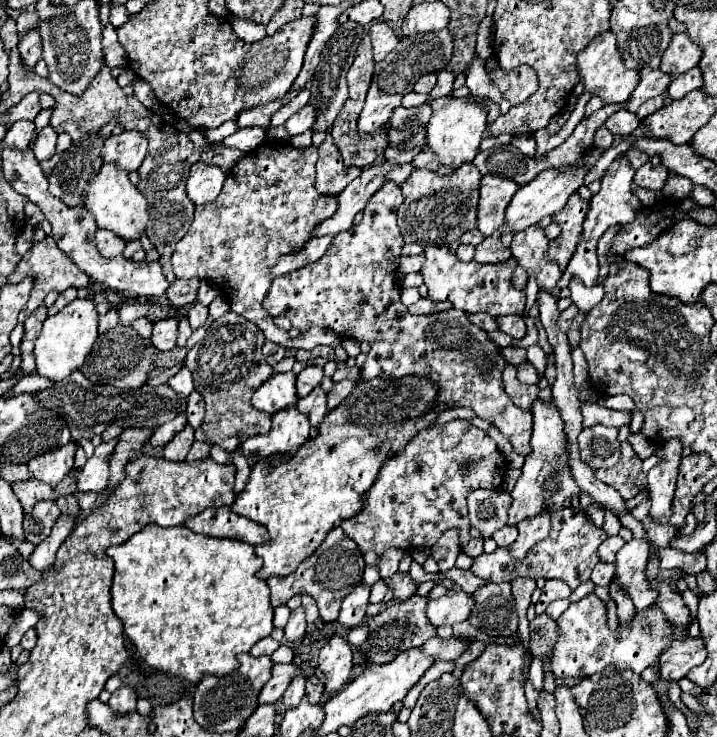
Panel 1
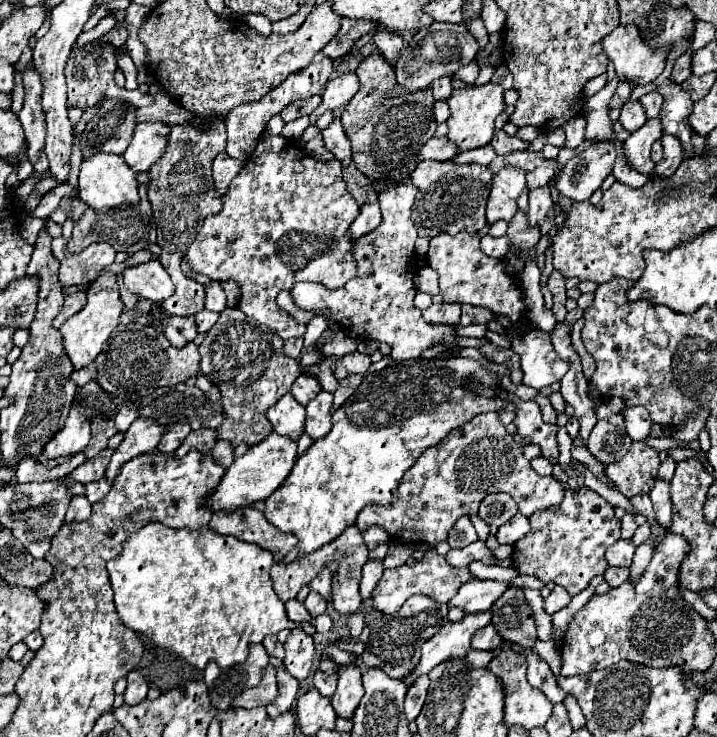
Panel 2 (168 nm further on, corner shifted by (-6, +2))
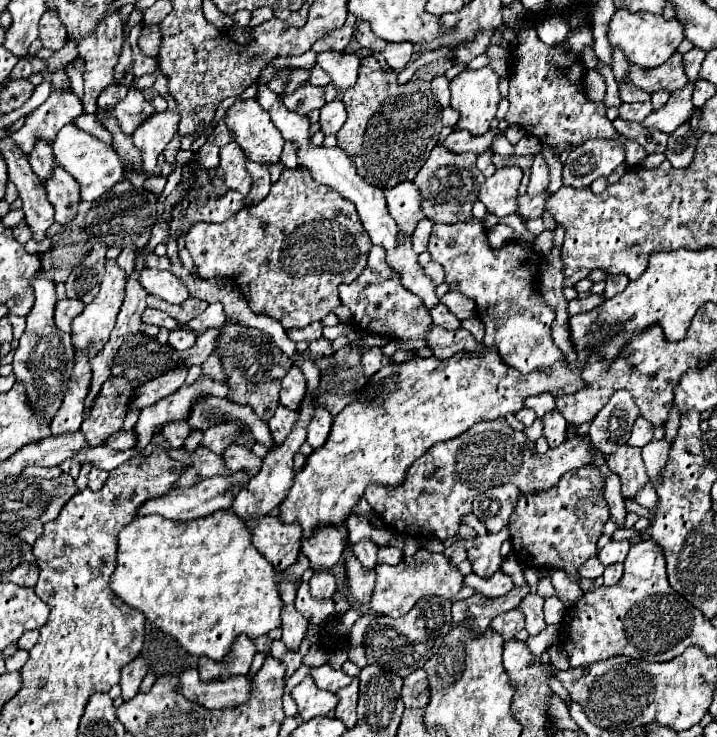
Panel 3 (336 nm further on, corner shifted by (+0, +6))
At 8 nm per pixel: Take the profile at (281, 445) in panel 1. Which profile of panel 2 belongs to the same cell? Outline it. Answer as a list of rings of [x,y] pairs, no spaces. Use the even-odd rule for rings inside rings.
[[[270,432],[262,442],[250,446],[244,456],[234,460],[234,464],[226,470],[222,482],[218,484],[218,490],[210,496],[210,502],[206,502],[206,506],[210,506],[214,512],[234,510],[238,506],[248,506],[256,500],[268,498],[282,484],[282,480],[286,480],[296,460],[298,460],[298,442],[288,436],[280,436],[278,432]]]

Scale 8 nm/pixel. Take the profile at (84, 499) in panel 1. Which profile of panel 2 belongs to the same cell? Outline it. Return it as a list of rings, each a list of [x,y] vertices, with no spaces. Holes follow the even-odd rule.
[[[98,480],[98,482],[90,482],[86,484],[86,498],[90,504],[96,504],[98,500],[102,500],[110,490],[110,484],[106,480]]]

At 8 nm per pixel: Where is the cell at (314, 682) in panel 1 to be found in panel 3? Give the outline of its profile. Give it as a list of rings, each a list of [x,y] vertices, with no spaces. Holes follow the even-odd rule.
[[[324,664],[320,668],[312,668],[310,676],[316,680],[316,684],[320,684],[320,688],[330,690],[330,692],[338,692],[340,688],[344,688],[352,682],[350,676],[346,676],[342,670],[330,668],[330,664]]]

